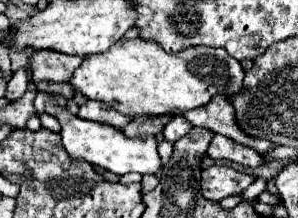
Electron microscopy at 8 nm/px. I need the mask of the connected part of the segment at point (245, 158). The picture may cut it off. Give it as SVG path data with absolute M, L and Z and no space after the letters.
M218 134L212 136L206 154L212 160L230 160L230 162L236 162L236 164L242 164L248 168L258 168L264 164L264 158L256 150L236 144L236 142L232 142L224 136L218 136Z

